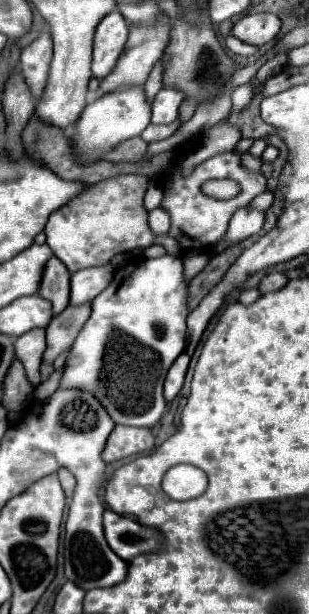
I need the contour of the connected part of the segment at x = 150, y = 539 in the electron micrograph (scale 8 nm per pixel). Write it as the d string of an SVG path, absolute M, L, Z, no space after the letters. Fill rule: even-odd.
M105 509L103 513L103 531L113 553L125 561L147 551L157 551L163 545L163 539L155 529L147 529L129 517L113 513L111 509Z

